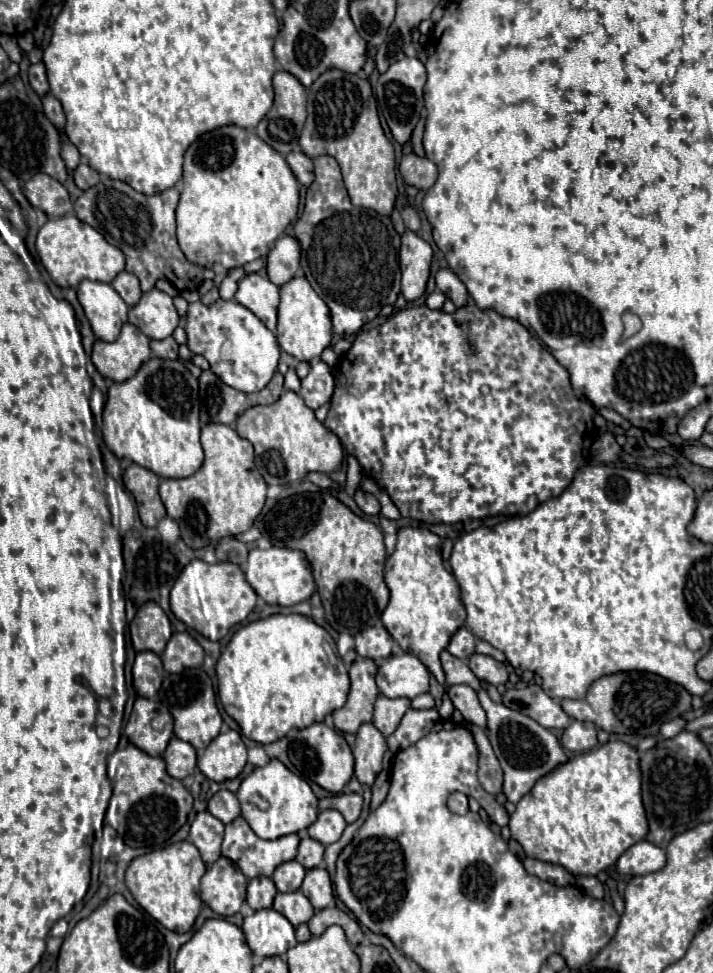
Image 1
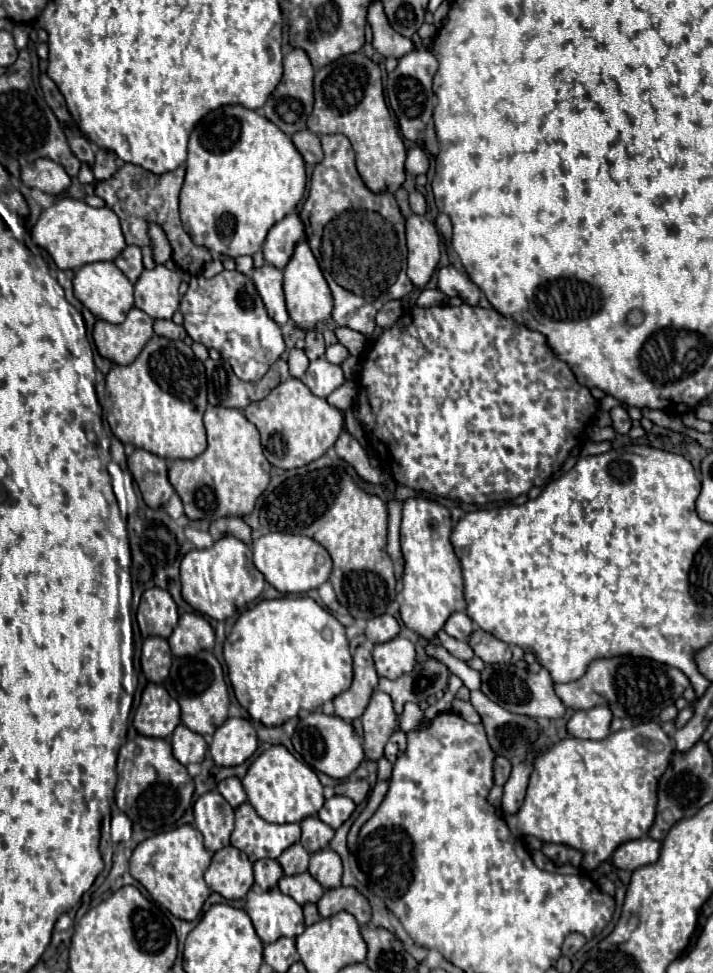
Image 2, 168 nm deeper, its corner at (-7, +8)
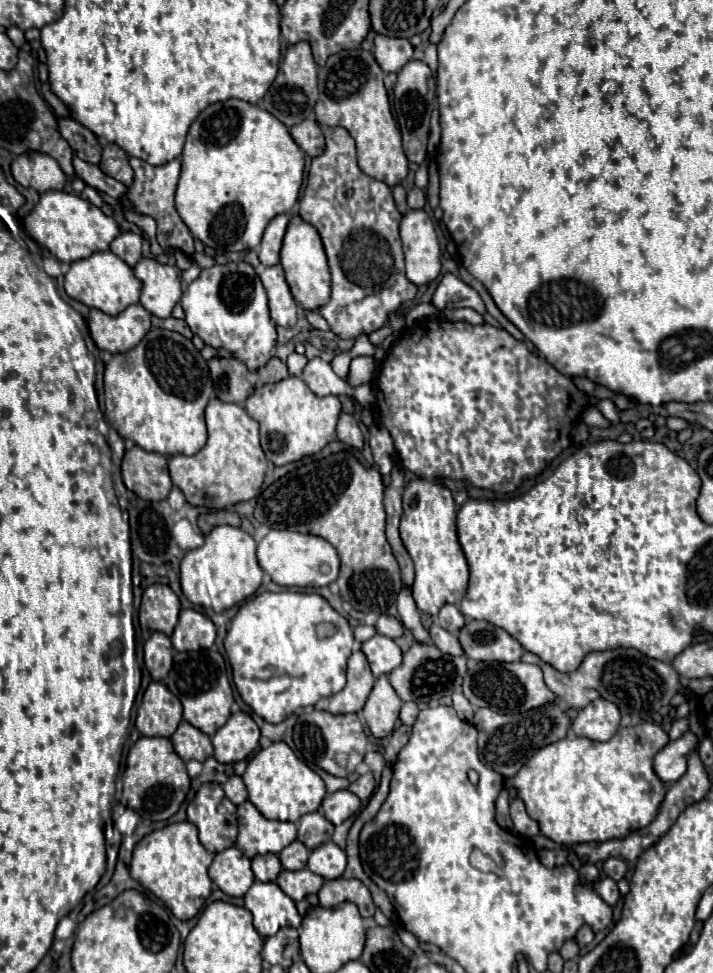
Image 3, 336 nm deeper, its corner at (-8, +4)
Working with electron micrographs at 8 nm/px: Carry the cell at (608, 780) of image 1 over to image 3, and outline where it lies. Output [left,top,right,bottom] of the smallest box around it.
[506,723,668,843]

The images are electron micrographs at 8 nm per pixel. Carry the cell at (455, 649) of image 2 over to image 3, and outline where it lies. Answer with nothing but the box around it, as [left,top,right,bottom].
[428,623,464,655]

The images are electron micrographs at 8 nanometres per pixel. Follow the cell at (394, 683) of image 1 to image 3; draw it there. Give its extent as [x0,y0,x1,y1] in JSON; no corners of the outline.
[362,635,402,677]

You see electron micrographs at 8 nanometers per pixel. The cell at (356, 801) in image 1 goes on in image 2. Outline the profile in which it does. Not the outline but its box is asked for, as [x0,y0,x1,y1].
[335,779,369,805]

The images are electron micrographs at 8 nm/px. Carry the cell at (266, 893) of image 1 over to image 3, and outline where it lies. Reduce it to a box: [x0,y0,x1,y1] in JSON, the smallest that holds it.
[252,853,282,881]

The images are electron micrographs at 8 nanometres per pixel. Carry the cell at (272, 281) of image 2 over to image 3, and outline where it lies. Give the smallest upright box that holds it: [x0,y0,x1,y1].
[260,265,298,327]

